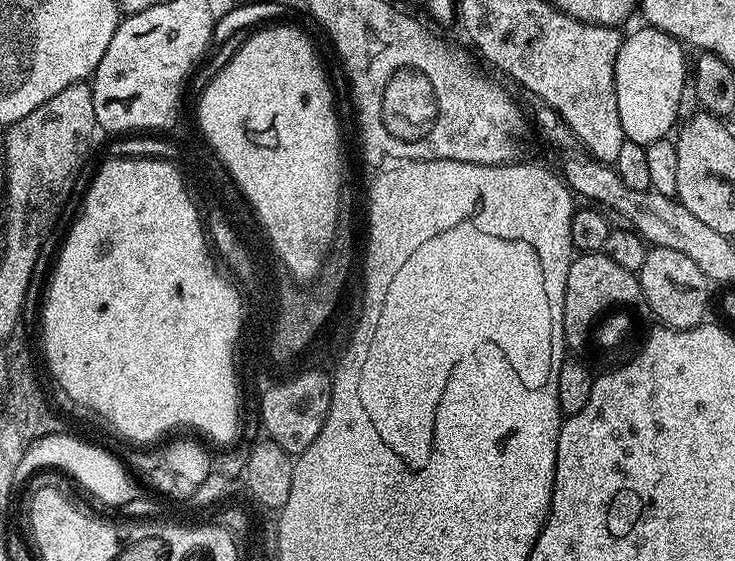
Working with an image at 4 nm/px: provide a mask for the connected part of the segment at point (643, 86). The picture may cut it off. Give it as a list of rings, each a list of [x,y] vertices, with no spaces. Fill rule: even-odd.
[[[643,26],[644,28],[640,28],[637,32],[632,32],[623,37],[622,43],[620,45],[620,49],[618,50],[618,54],[616,55],[616,97],[618,98],[618,118],[622,118],[622,130],[624,131],[624,139],[625,140],[633,140],[635,144],[649,144],[650,142],[654,142],[655,140],[665,139],[669,135],[668,132],[672,127],[675,129],[677,127],[676,120],[676,111],[678,110],[678,102],[679,98],[682,95],[682,90],[685,81],[689,79],[690,76],[690,68],[684,65],[684,52],[685,49],[682,47],[679,40],[674,39],[670,34],[666,34],[662,30],[658,30],[657,28],[651,26]]]

